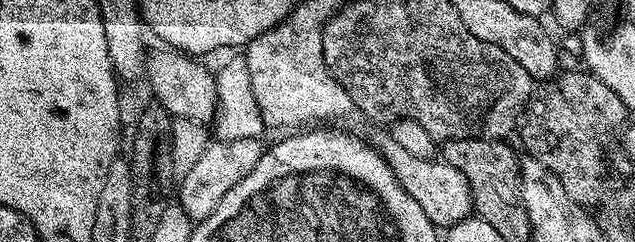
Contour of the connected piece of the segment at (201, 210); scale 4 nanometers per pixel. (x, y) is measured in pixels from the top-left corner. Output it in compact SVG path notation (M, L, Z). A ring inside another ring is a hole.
M259 138L209 142L204 155L193 164L186 174L183 174L179 182L180 202L178 203L184 214L192 221L207 218L219 205L224 195L255 169L256 163L262 158L264 152L262 143Z

